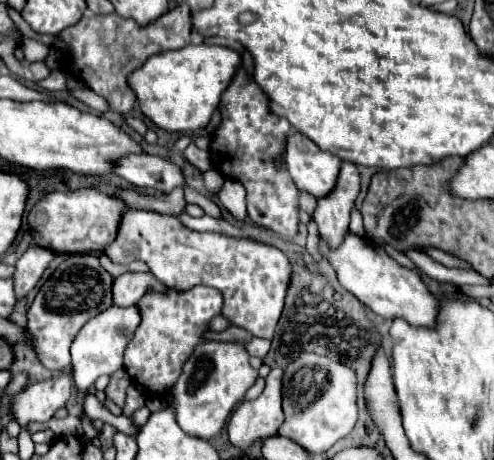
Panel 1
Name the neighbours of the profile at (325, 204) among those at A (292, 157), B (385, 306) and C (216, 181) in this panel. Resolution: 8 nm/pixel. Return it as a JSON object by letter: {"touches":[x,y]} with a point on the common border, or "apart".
{"A":{"touches":[336,182]},"B":{"touches":[334,248]},"C":"apart"}

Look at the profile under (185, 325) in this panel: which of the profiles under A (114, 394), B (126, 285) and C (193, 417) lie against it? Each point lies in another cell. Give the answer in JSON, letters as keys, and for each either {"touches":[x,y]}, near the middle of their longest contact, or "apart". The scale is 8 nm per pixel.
{"A":{"touches":[128,375]},"B":{"touches":[151,290]},"C":{"touches":[182,366]}}

